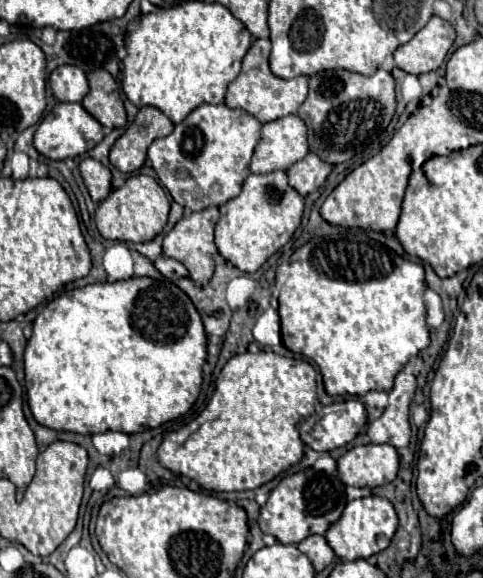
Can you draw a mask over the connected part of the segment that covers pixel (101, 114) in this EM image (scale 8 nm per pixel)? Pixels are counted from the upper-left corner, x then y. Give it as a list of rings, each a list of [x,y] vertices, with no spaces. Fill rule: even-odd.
[[[96,69],[94,73],[88,75],[88,81],[90,81],[90,93],[82,101],[84,109],[94,119],[98,119],[106,129],[124,127],[126,109],[114,77],[104,69]]]

